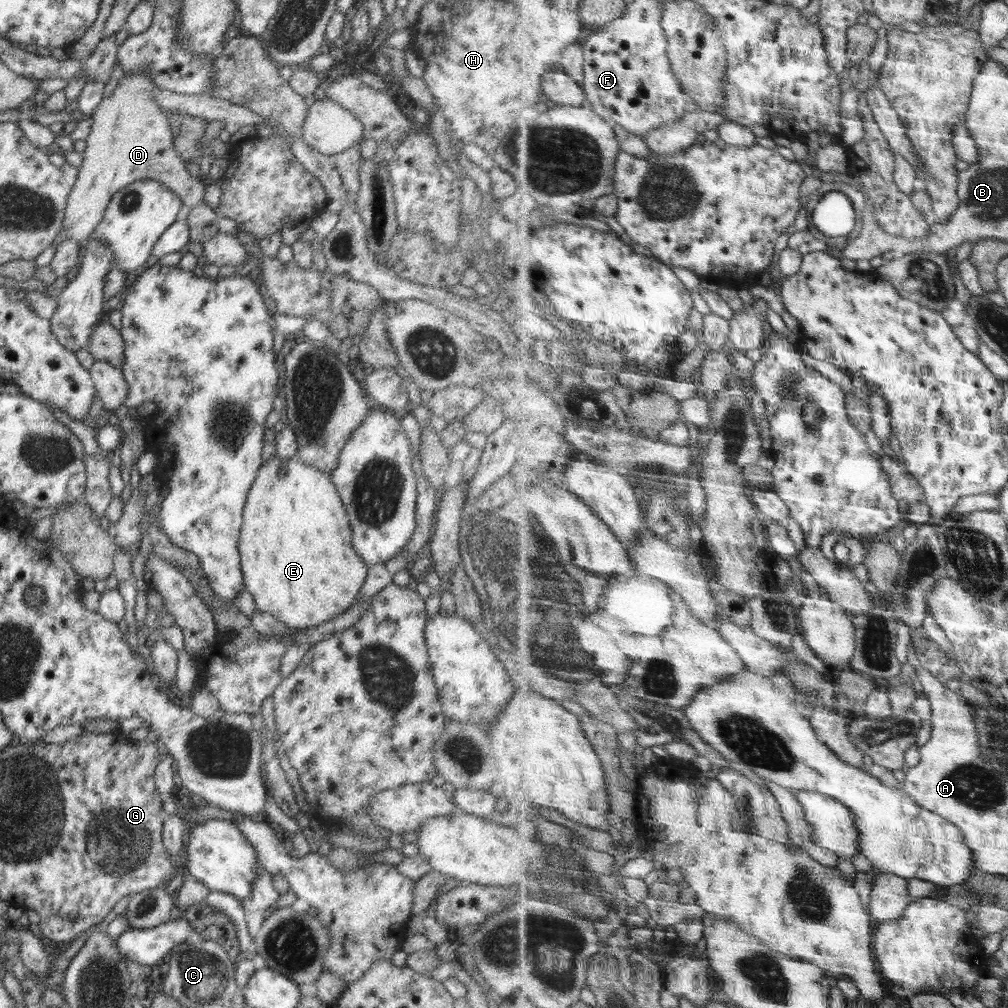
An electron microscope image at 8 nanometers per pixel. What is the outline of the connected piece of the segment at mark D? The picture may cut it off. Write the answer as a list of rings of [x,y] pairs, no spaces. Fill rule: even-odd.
[[[127,74],[121,78],[116,90],[103,99],[91,115],[92,126],[90,126],[89,136],[85,139],[86,150],[83,154],[83,162],[79,167],[72,192],[68,195],[64,212],[62,232],[66,238],[77,240],[79,244],[85,244],[104,218],[104,212],[108,208],[112,195],[128,184],[145,178],[158,180],[170,188],[190,210],[196,205],[206,205],[203,201],[204,183],[200,178],[192,177],[186,171],[186,163],[178,157],[176,149],[174,149],[174,138],[169,127],[169,118],[158,108],[156,100],[154,100],[154,88],[156,88],[154,84],[144,74]]]

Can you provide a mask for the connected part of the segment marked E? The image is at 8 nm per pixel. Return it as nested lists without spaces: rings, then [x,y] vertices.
[[[276,456],[266,462],[264,461],[260,465],[256,478],[248,491],[247,499],[243,506],[242,518],[239,557],[243,575],[243,587],[246,587],[246,591],[252,594],[252,599],[254,599],[254,603],[257,605],[257,610],[272,613],[274,618],[280,620],[290,630],[302,630],[333,620],[352,606],[353,600],[360,594],[360,590],[362,590],[364,582],[366,582],[369,566],[362,561],[360,556],[356,555],[356,550],[352,546],[351,526],[346,509],[340,500],[340,495],[337,493],[331,477],[327,473],[303,463],[298,458],[287,459]]]

